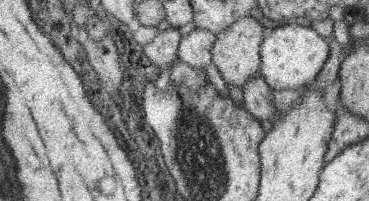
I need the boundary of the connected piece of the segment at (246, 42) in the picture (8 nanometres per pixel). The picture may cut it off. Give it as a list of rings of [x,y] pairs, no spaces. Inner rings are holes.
[[[240,17],[216,34],[216,40],[211,46],[212,61],[227,86],[240,87],[244,90],[244,84],[248,82],[248,79],[262,76],[260,74],[260,45],[266,33],[264,26],[255,18]]]

